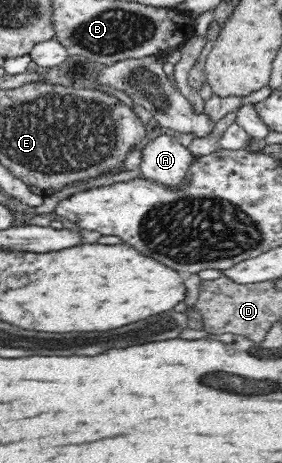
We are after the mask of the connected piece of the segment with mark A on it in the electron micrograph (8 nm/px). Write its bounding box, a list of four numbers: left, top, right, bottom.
[139,134,193,186]

